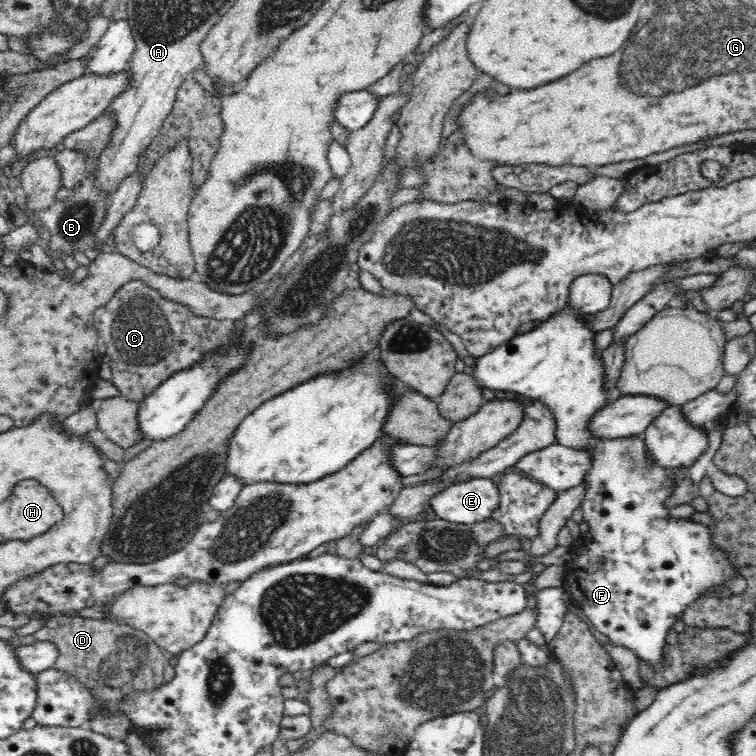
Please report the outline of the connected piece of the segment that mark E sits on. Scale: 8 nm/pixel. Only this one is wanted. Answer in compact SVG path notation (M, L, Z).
M488 477L468 479L436 493L429 503L435 514L452 522L482 522L500 506L500 491Z

